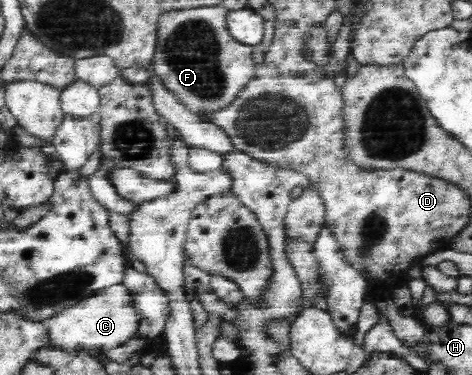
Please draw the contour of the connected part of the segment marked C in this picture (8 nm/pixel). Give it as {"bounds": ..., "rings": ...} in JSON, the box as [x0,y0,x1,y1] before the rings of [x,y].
{"bounds":[48,283,139,353],"rings":[[[118,283],[95,291],[92,295],[73,303],[50,317],[48,332],[52,347],[63,351],[98,353],[115,349],[136,337],[139,327],[139,314],[133,307],[133,296]]]}

